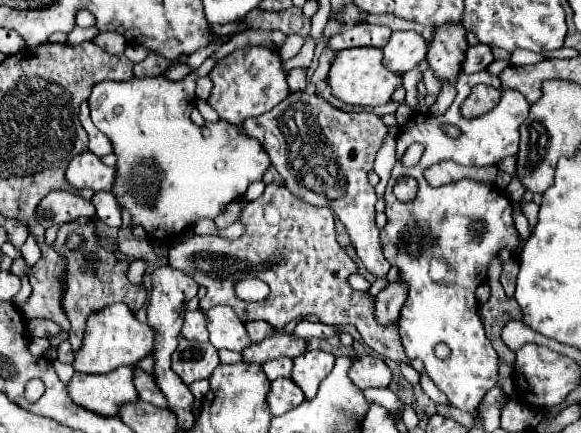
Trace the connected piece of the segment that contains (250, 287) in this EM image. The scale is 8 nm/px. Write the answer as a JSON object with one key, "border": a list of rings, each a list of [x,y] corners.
{"border":[[[248,277],[248,279],[238,281],[235,291],[239,299],[248,302],[263,301],[270,292],[268,285],[256,277]]]}

